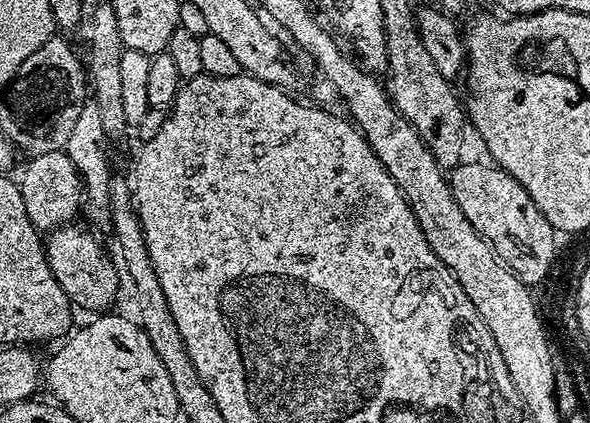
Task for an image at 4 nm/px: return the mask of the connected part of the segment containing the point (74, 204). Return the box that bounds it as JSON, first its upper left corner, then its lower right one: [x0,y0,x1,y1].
[17,149,84,231]

